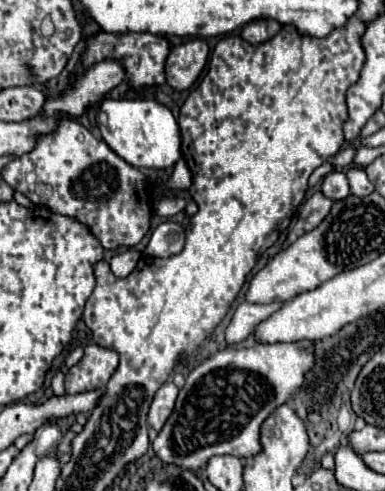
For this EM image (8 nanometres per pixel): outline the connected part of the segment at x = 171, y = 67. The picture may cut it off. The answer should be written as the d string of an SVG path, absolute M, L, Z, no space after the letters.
M192 38L172 48L166 60L166 78L174 90L188 90L202 74L208 60L208 44Z

